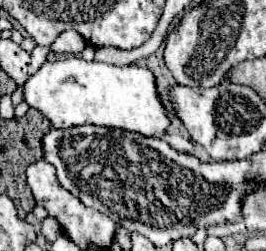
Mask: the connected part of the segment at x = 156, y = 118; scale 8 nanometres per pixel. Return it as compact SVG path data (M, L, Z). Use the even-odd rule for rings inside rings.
M67 57L45 63L27 83L25 101L39 109L53 127L69 129L77 125L103 125L123 131L135 131L145 137L161 137L171 125L167 109L157 93L155 75L139 65L109 65Z

